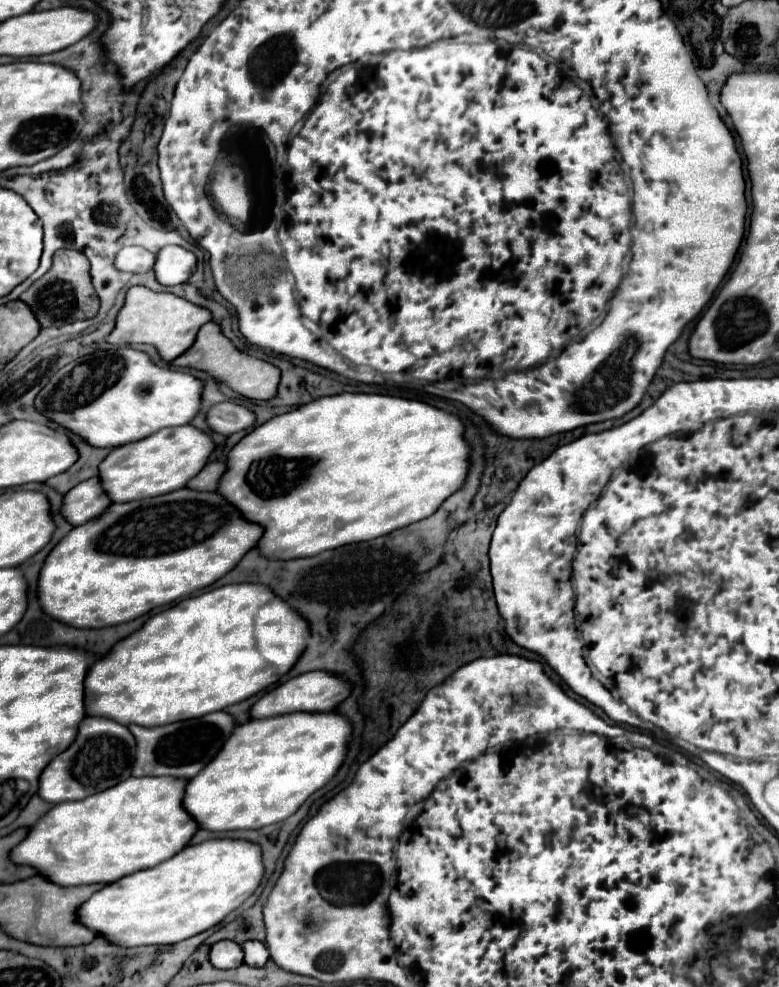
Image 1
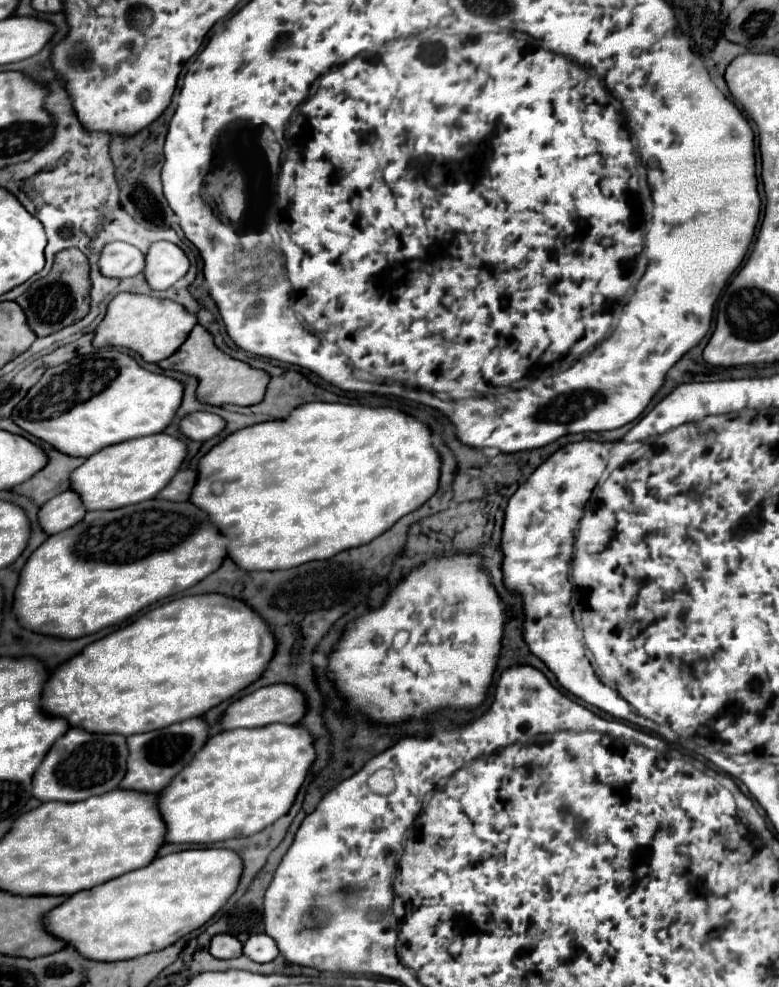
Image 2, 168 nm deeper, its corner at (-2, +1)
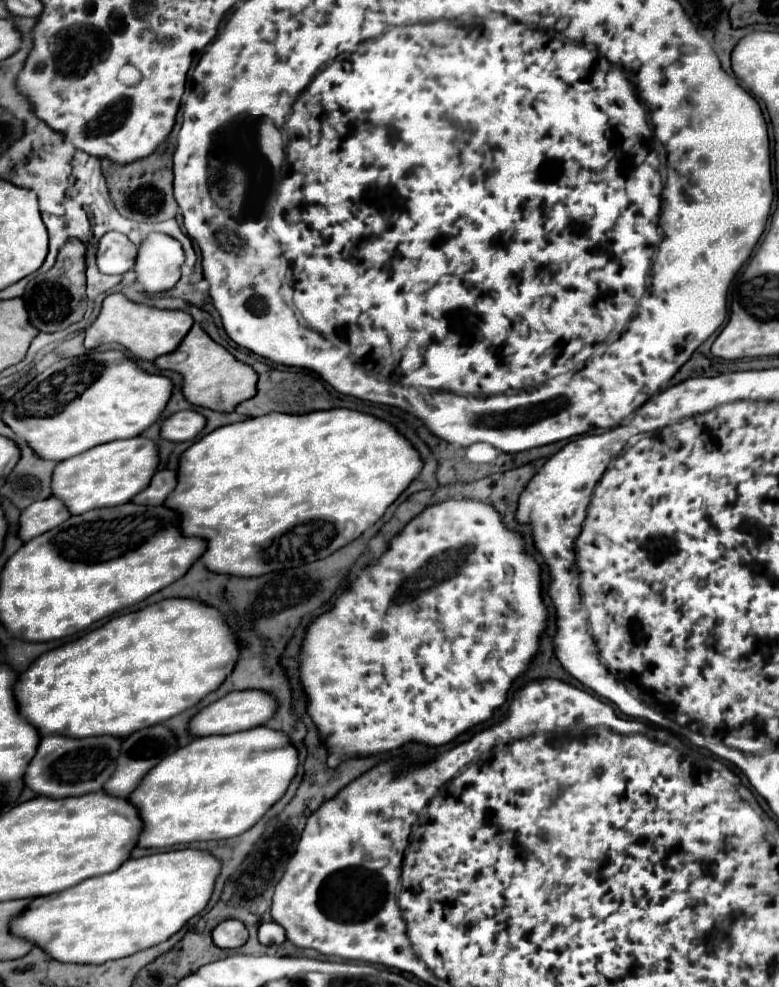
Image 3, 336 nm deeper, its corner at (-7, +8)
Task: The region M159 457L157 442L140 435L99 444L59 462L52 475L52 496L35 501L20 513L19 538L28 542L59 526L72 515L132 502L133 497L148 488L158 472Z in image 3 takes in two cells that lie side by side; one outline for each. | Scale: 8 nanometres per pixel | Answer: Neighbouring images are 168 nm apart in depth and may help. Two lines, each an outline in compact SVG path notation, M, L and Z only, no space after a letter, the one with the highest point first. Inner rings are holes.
M141 435L99 444L57 464L52 475L52 495L63 501L72 515L132 502L158 472L159 457L157 442Z
M55 496L35 501L24 508L19 519L19 538L28 542L33 538L59 526L72 516L63 501Z

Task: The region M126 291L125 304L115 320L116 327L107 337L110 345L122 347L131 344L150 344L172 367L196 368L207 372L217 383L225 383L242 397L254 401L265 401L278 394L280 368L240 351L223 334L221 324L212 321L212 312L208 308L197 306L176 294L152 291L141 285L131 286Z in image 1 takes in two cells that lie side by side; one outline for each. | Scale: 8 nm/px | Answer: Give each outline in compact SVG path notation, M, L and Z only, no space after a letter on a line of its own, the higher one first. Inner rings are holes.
M141 285L131 286L126 291L125 304L115 320L116 327L107 337L112 346L150 344L163 360L171 363L192 349L200 328L212 321L212 312L208 308L197 306L176 294L152 291Z
M207 322L198 332L196 343L192 349L186 351L183 356L179 356L172 361L174 368L183 367L185 369L193 368L199 371L207 372L217 383L225 383L231 390L239 393L242 397L251 400L268 400L278 394L280 384L281 370L275 364L270 364L256 356L250 356L240 351L238 347L223 334L221 324L218 322Z

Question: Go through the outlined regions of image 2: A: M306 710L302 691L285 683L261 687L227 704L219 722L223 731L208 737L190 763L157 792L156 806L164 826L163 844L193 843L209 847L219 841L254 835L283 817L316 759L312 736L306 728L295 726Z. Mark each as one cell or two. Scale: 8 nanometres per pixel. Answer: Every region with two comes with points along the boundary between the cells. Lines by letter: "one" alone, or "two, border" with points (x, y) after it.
A: two, border (294, 725), (274, 722), (261, 726), (223, 730)

